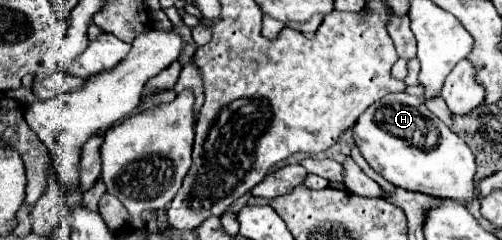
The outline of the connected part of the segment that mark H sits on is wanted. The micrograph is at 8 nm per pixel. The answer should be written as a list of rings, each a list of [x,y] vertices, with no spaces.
[[[404,92],[386,94],[356,120],[352,136],[370,168],[394,186],[456,202],[472,202],[476,198],[476,162],[472,150],[420,98]]]

